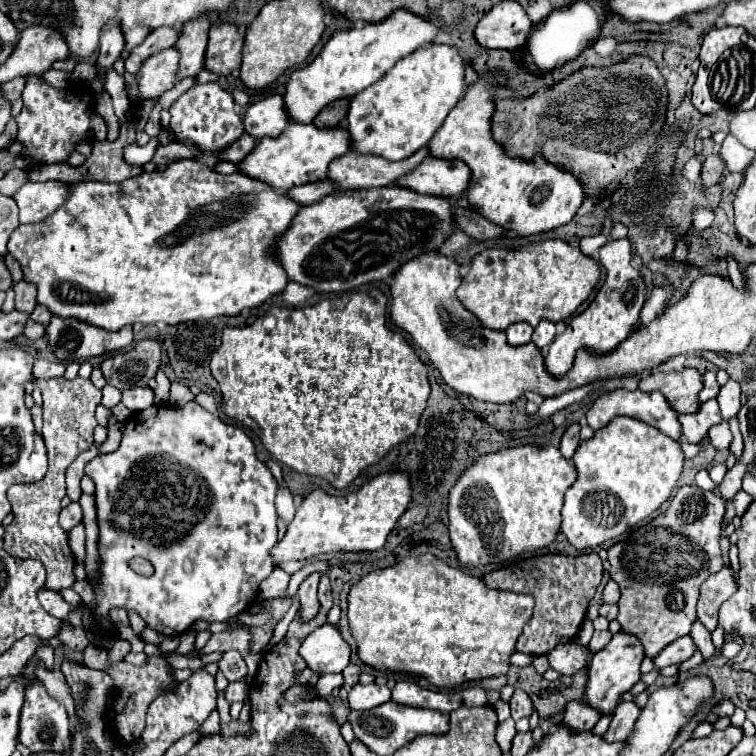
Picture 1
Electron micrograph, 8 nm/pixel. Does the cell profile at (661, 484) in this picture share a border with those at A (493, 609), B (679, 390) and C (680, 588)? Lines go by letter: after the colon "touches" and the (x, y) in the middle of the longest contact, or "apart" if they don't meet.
A: apart
B: apart
C: touches (644, 521)

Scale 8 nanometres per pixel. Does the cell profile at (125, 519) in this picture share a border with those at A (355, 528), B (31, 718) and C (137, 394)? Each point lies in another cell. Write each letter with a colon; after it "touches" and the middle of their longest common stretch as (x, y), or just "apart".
A: touches (270, 554)
B: apart
C: touches (143, 410)

